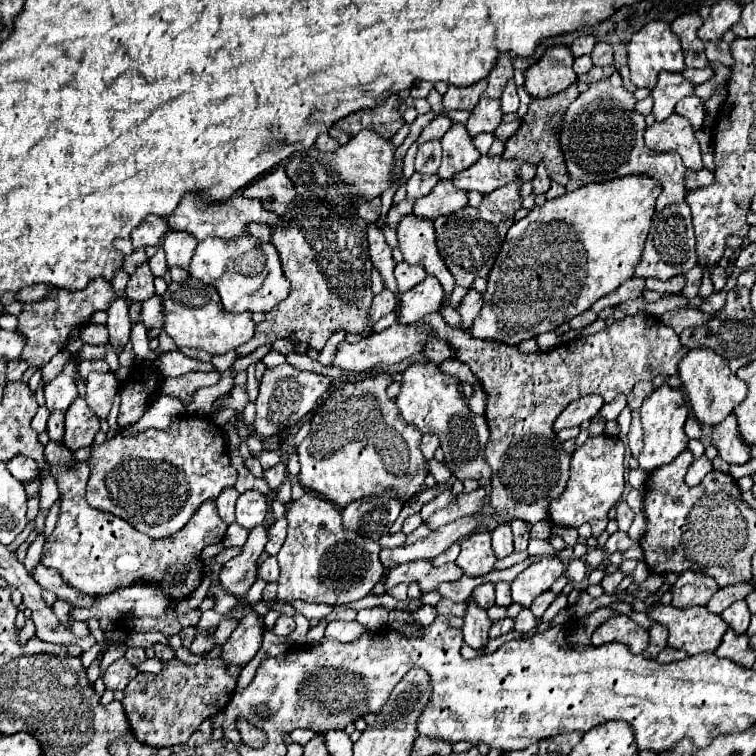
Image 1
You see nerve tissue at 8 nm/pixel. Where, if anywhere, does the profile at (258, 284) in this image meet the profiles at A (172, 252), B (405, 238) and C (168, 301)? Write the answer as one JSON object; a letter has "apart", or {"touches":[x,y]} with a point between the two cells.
{"A":{"touches":[192,255]},"B":"apart","C":{"touches":[219,295]}}

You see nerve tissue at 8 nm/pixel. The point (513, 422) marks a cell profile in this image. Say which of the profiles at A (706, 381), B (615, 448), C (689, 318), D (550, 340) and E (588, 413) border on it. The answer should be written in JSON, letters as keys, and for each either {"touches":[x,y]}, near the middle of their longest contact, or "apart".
{"A":{"touches":[679,362]},"B":{"touches":[565,488]},"C":{"touches":[668,326]},"D":{"touches":[550,349]},"E":{"touches":[572,401]}}

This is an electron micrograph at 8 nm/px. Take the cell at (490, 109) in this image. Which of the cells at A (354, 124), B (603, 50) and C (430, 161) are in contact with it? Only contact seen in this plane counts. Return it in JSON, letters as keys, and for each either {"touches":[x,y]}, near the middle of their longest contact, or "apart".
{"A":"apart","B":"apart","C":"apart"}

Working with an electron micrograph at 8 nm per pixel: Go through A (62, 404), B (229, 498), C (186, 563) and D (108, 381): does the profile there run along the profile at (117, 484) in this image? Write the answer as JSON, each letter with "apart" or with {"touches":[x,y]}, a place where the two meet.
{"A":"apart","B":{"touches":[222,491]},"C":{"touches":[127,521]},"D":"apart"}

